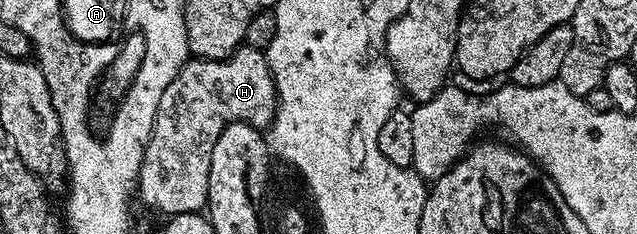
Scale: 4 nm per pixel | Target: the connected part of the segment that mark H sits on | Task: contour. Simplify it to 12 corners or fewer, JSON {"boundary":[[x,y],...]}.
{"boundary":[[265,52],[189,58],[166,85],[138,195],[164,217],[208,206],[229,123],[267,128]]}

